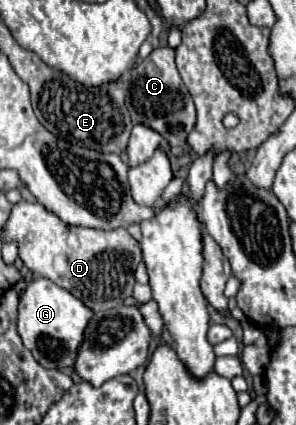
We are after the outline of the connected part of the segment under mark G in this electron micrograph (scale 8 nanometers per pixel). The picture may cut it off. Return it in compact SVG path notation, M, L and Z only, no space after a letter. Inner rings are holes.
M35 279L27 285L25 295L19 301L17 331L23 345L33 353L39 365L47 369L73 369L79 347L83 343L85 327L89 325L93 313L77 297L71 297L65 289L59 289L53 281Z

